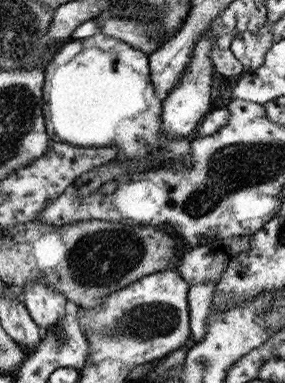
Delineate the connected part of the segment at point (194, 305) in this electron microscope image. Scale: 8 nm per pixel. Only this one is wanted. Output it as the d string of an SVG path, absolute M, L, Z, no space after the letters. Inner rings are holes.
M209 281L190 286L188 291L189 324L191 329L192 345L204 339L207 332L207 319L211 314L212 296L216 293L216 283Z

